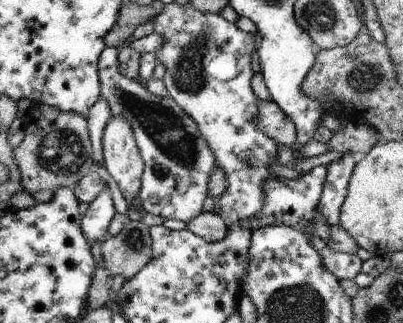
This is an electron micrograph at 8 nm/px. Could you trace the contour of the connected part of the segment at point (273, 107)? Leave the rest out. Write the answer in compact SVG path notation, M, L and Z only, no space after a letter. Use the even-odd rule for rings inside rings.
M260 101L257 127L279 145L293 145L296 141L296 127L275 101Z

